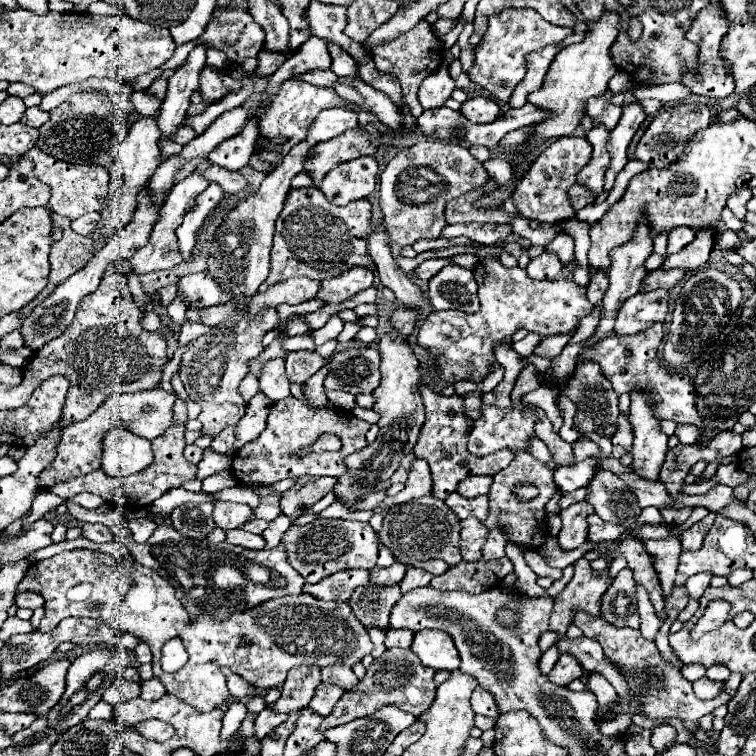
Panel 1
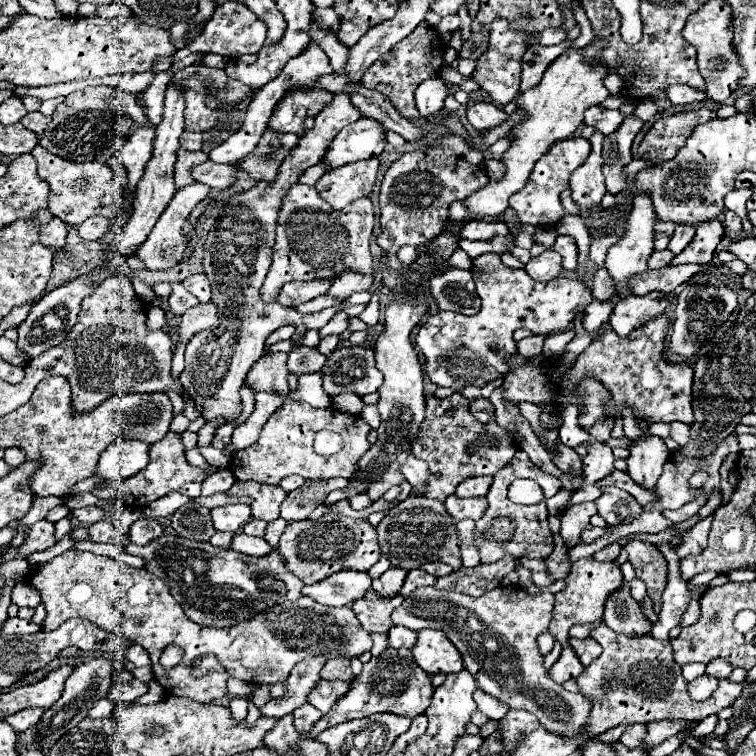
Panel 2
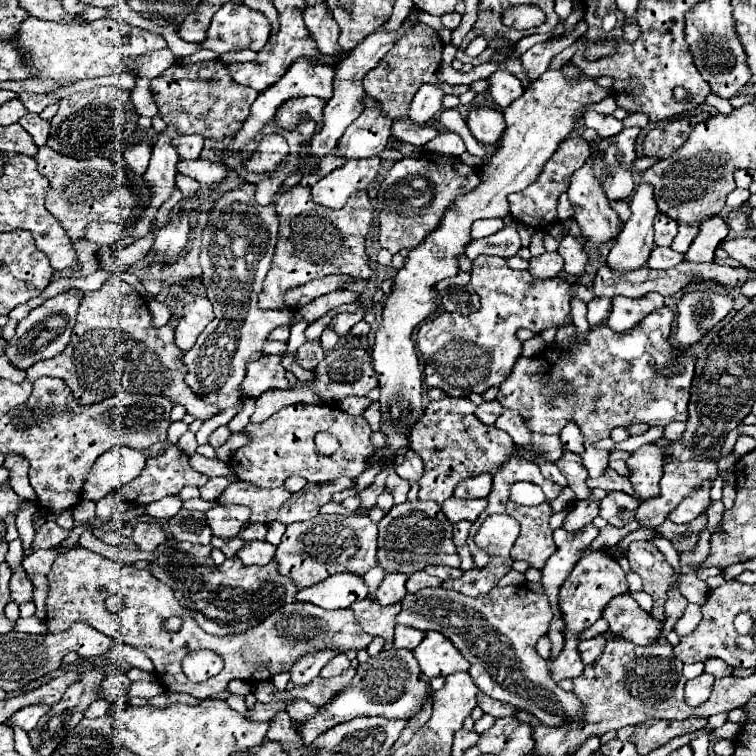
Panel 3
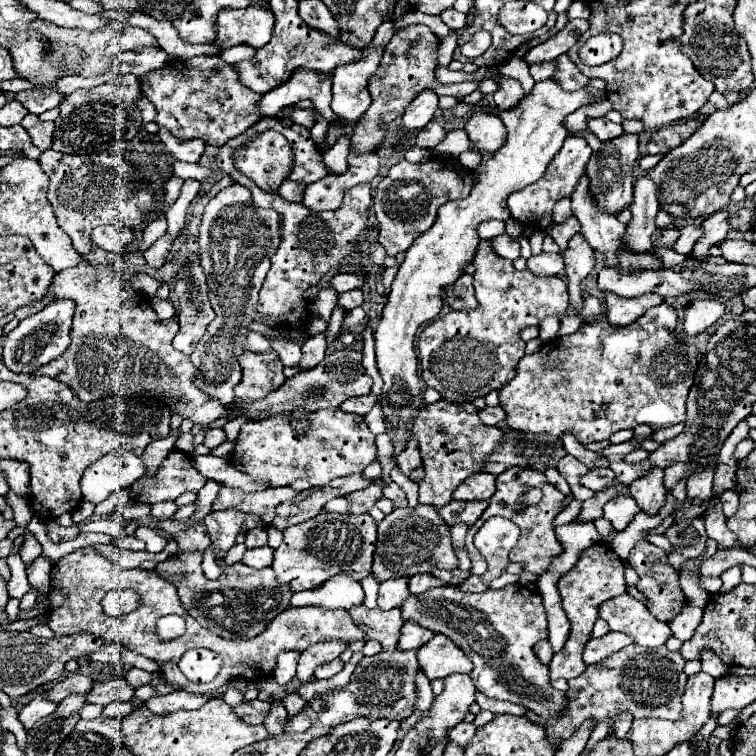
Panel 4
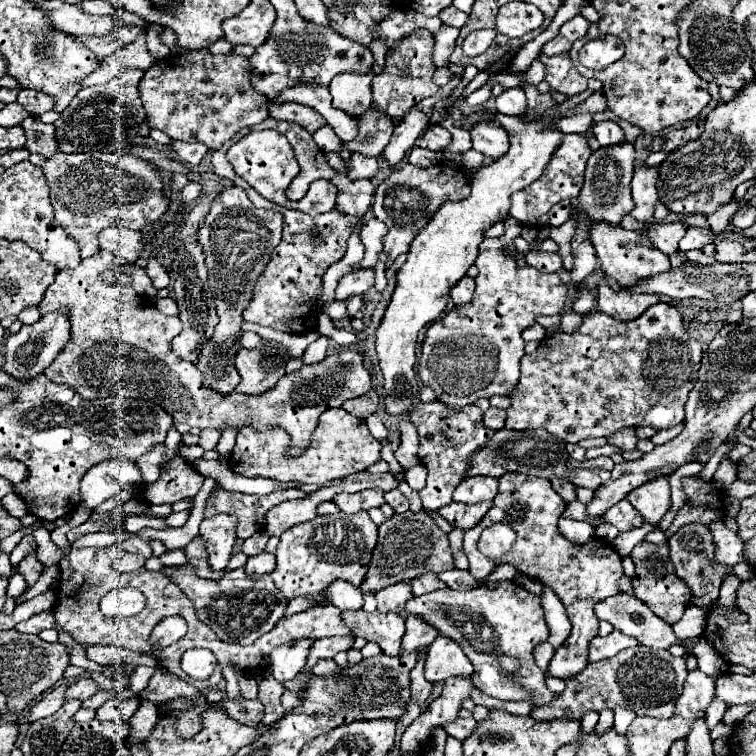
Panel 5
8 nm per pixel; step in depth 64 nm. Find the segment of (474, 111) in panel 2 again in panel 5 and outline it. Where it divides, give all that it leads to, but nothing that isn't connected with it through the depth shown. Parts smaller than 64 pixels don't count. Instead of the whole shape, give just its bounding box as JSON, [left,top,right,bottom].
[470,120,508,158]

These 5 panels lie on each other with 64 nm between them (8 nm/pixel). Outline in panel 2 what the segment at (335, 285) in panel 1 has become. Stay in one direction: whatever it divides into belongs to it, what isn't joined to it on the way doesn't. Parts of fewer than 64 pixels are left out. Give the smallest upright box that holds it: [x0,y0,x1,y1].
[326,272,374,298]

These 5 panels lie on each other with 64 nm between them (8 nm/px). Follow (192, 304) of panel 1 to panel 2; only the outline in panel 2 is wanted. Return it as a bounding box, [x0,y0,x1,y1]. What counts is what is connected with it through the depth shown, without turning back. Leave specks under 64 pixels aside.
[182,274,212,302]

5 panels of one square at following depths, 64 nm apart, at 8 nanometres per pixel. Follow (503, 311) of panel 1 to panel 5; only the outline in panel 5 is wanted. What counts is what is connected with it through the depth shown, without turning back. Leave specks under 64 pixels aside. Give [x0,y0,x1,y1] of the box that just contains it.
[418,218,568,410]

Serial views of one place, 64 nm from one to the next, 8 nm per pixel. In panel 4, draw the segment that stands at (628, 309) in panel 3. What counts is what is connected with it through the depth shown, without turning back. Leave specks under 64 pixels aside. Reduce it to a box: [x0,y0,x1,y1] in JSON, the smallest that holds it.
[604,294,662,326]

